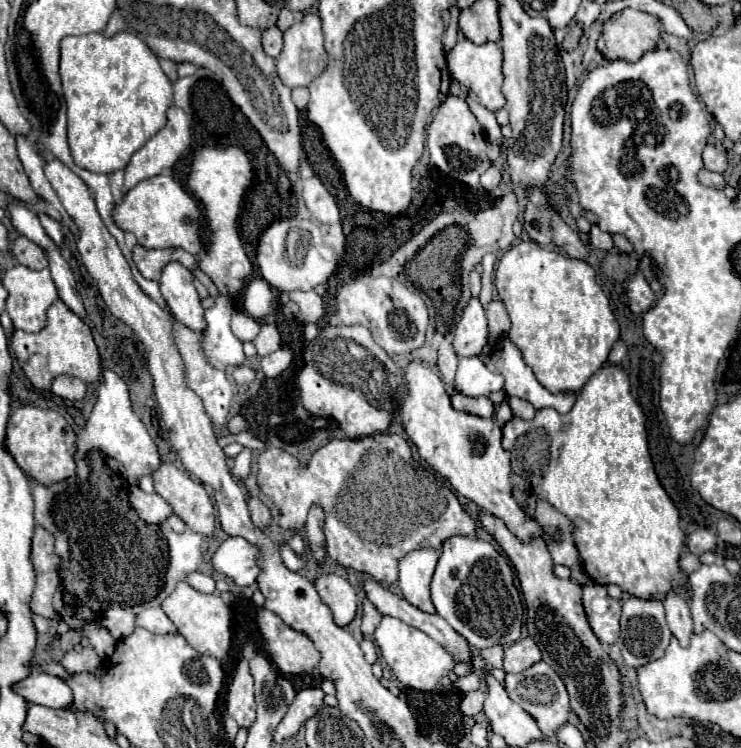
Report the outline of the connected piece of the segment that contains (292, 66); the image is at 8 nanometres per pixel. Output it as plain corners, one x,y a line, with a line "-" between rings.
306,11
304,19
300,23
296,23
288,31
284,31
284,47
282,47
280,57
276,59
276,71
278,71
278,77
282,79
282,83
288,85
290,89
306,87
312,79
316,79
322,73
324,65
328,63
320,25
322,23
320,23
320,17
316,15
316,11

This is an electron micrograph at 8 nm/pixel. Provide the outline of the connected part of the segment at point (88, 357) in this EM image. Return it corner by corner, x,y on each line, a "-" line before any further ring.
56,301
48,309
48,325
40,333
14,333
12,349
22,371
36,389
48,391
52,377
58,375
72,375
84,383
92,383
100,375
100,353
88,325
62,301

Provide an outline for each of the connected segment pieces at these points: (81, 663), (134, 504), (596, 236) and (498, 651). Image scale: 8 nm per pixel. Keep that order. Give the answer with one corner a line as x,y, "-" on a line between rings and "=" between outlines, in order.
84,647
82,651
68,651
60,659
60,665
70,673
86,673
86,671
94,671
100,661
102,659
92,647
=
138,485
130,487
128,501
130,501
130,507
138,513
138,517
148,523
164,523
172,513
172,507
158,493
148,495
=
592,225
592,229
590,229
590,243
592,243
596,249
600,249
600,251
610,251
610,249
614,247
612,235
600,231
598,225
=
492,645
492,647
488,647
488,649
482,651
482,657
492,667
502,667
502,655
504,655
504,649
500,645

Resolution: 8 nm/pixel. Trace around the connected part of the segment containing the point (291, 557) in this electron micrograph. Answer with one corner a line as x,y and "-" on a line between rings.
284,543
284,545
280,545
278,547
280,549
280,555
282,555
282,561
284,561
284,565
288,567
288,569
292,569
292,571
300,571
302,567
304,567
304,561
290,549
290,545
288,543

